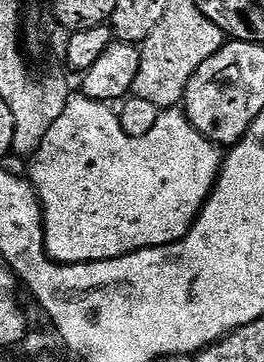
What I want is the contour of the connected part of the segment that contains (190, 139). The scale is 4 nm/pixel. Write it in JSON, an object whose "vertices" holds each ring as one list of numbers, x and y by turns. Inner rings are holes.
{"vertices":[[83,91,72,92,65,103,65,109,49,128,48,134,41,142,40,149,29,161,31,164,29,180,34,185,35,192,39,195,39,203,43,207,43,242,47,248,47,256,61,265,76,265,86,261,117,259,124,257,127,253,136,253,139,249,152,249,162,245,175,244,191,230,195,218,203,210,207,196,215,190,215,183,219,180,219,171,223,167,223,158,224,154,221,152,220,146,216,145,214,141,210,141,205,135,201,135,201,131,197,131,197,127,193,127,193,123,187,118,186,112,180,111,178,108,162,110,153,131,149,131,149,135,131,137,121,127,119,114,110,104,94,101]]}

